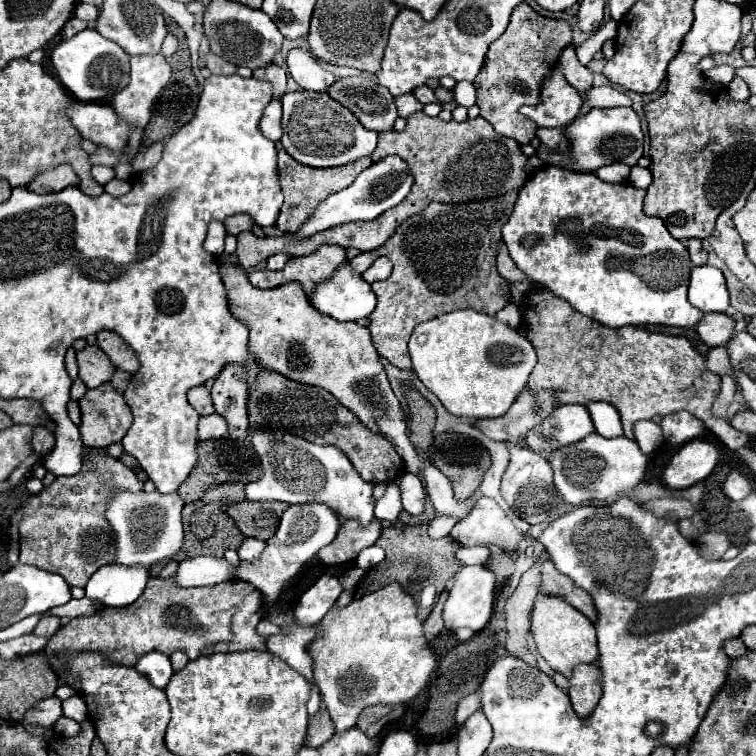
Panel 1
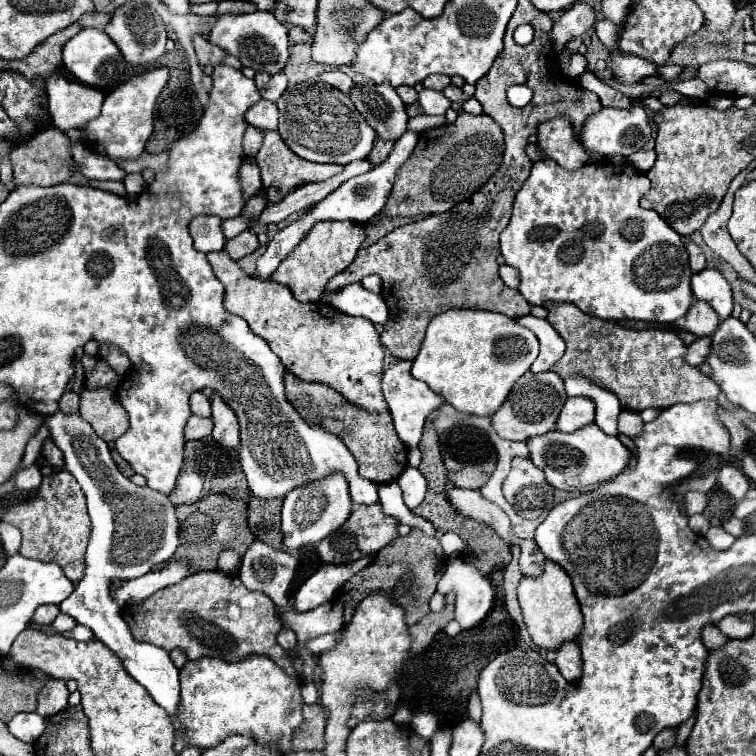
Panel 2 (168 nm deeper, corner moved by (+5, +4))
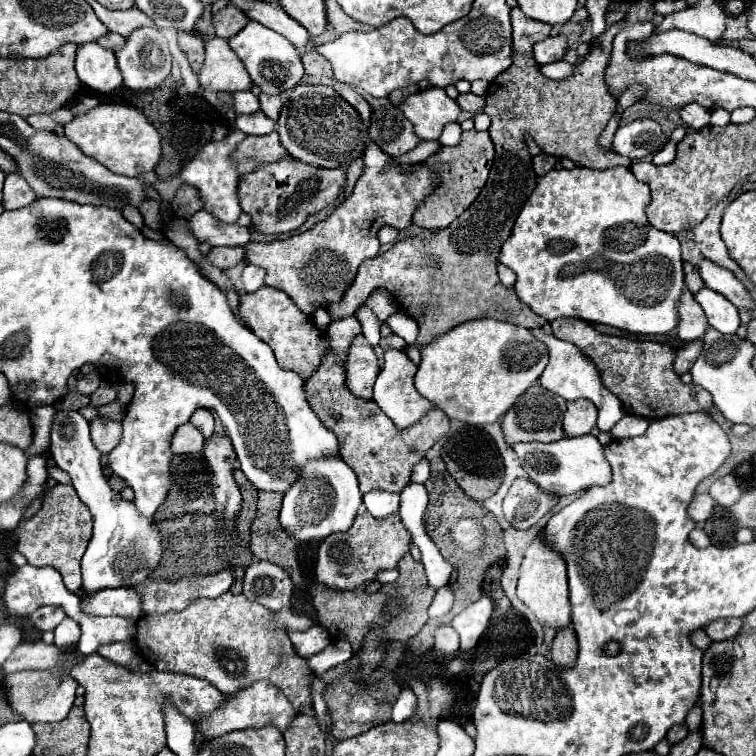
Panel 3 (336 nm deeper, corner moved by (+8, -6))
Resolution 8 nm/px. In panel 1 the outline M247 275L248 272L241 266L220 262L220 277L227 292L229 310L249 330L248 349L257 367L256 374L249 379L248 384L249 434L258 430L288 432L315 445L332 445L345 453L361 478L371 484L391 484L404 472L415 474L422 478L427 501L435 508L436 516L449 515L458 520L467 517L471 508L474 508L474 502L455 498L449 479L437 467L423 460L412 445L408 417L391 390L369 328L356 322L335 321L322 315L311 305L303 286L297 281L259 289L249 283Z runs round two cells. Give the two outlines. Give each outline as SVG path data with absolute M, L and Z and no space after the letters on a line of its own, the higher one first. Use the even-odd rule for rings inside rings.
M220 262L220 277L227 292L229 310L249 330L248 349L253 355L255 367L332 393L371 433L382 435L395 446L397 454L404 459L406 472L422 478L427 501L435 508L436 516L449 515L458 520L467 517L471 508L474 508L474 502L455 498L449 479L437 467L423 460L412 445L408 417L391 390L369 328L322 315L311 305L303 286L297 281L259 289L249 283L247 275L248 272L241 266Z
M257 369L249 379L247 410L249 434L258 430L288 432L315 445L332 445L345 453L361 478L368 483L391 484L406 472L404 459L397 454L395 446L382 435L371 433L352 411L321 387L304 385L280 373Z

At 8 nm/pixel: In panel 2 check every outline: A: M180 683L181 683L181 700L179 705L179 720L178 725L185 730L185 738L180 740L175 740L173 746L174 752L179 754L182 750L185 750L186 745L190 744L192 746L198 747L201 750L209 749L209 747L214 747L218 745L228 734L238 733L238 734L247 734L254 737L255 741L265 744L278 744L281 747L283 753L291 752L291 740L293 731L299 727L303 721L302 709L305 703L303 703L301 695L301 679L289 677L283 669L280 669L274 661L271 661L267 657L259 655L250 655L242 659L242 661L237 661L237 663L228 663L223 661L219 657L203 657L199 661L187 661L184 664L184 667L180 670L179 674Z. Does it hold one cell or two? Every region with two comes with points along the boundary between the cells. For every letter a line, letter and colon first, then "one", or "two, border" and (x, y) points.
A: one

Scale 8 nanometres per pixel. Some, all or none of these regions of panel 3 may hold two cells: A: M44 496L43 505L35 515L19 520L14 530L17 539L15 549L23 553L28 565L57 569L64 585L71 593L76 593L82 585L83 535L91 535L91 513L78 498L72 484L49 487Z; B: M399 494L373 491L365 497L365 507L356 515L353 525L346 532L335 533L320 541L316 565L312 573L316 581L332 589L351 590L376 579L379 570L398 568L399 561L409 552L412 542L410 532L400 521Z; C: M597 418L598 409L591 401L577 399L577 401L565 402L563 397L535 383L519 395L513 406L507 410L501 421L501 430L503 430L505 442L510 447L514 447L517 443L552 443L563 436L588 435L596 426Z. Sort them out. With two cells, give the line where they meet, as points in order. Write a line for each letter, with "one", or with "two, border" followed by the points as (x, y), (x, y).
A: one
B: two, border (365, 510), (378, 517), (384, 517), (392, 513), (397, 514)
C: two, border (567, 402), (561, 421), (564, 435)

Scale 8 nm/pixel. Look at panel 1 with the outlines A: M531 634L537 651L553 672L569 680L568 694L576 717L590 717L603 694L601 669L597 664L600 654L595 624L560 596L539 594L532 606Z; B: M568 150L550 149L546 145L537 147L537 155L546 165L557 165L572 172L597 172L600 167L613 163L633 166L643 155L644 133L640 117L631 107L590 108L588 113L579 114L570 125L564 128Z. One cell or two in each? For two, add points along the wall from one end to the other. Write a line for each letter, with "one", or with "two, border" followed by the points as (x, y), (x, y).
A: two, border (596, 663), (579, 664), (572, 671), (568, 679)
B: one

